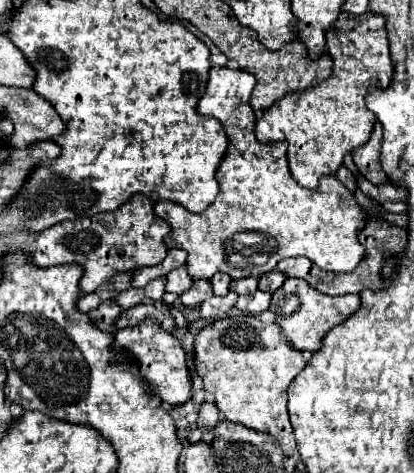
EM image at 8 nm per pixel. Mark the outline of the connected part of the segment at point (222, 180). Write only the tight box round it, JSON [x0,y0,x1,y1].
[155,66,367,278]

